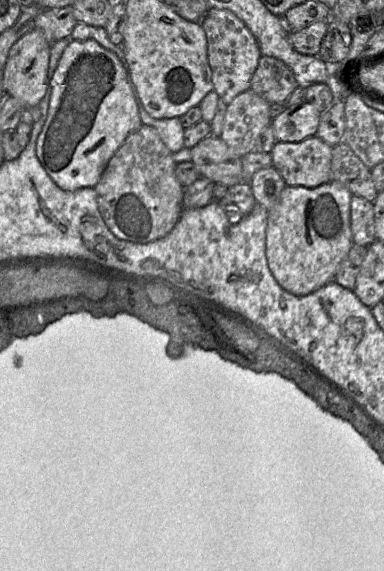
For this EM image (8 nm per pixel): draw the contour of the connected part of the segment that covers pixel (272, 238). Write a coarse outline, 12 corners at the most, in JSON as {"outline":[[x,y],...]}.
{"outline":[[284,187],[266,258],[287,292],[334,281],[353,245],[352,193]]}

